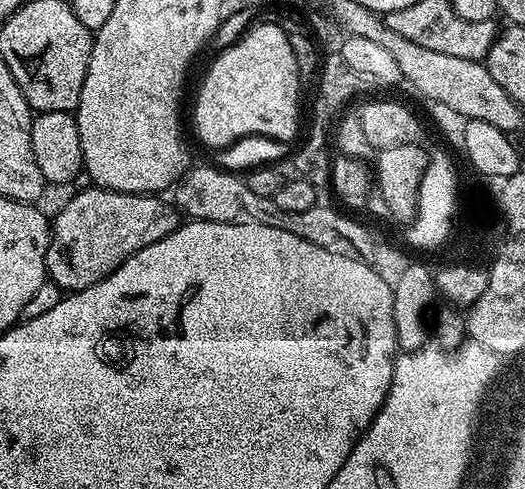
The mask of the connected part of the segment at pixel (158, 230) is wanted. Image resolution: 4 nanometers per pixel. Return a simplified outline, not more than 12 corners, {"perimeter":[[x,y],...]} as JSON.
{"perimeter":[[90,186],[51,221],[45,272],[86,289],[183,223],[156,194]]}

